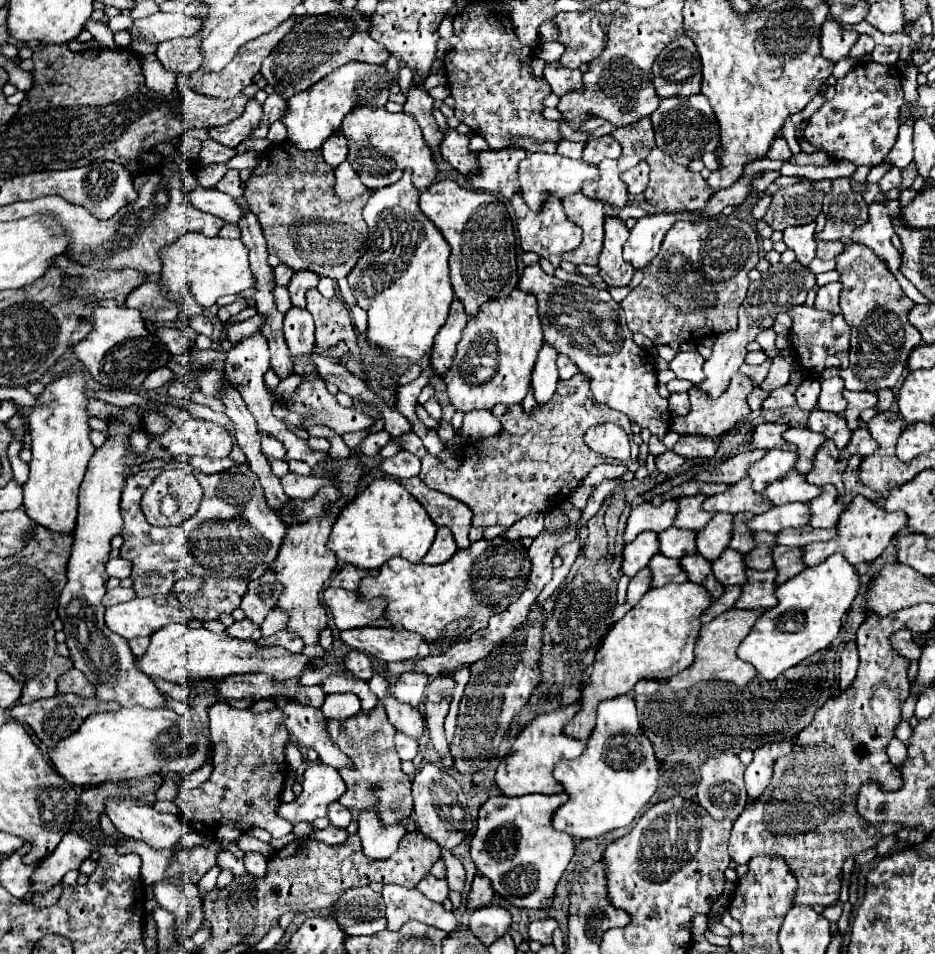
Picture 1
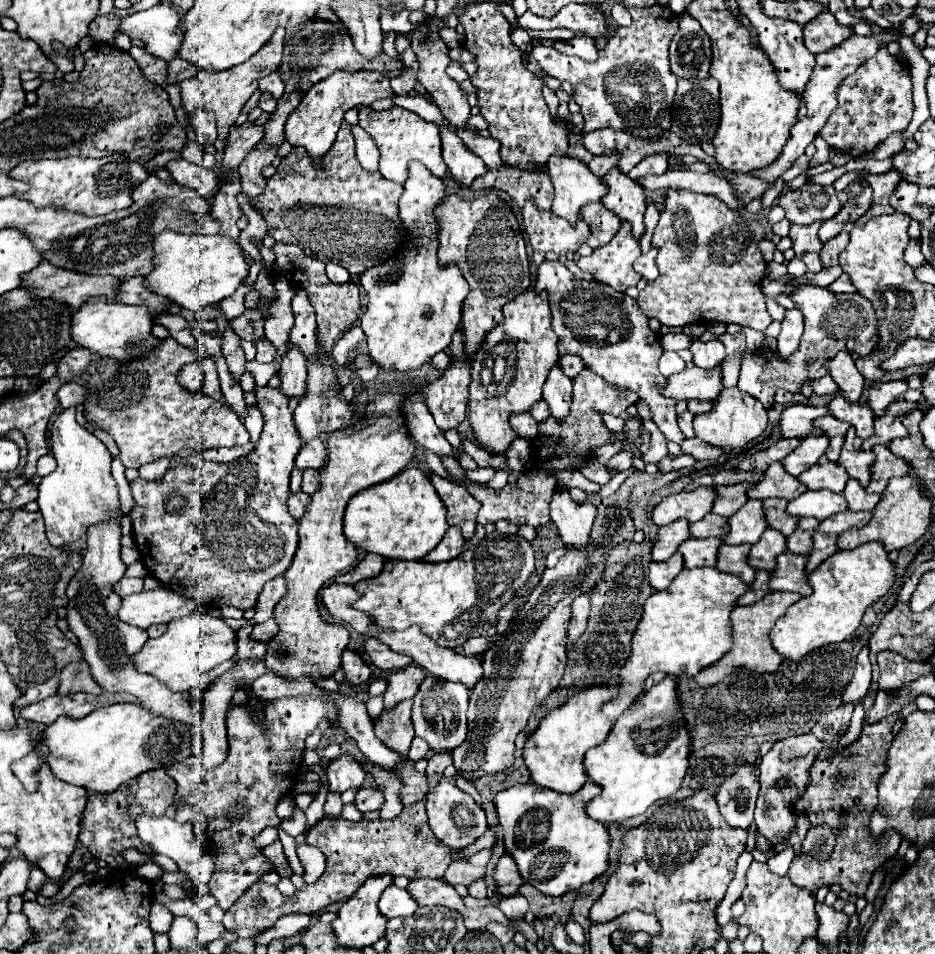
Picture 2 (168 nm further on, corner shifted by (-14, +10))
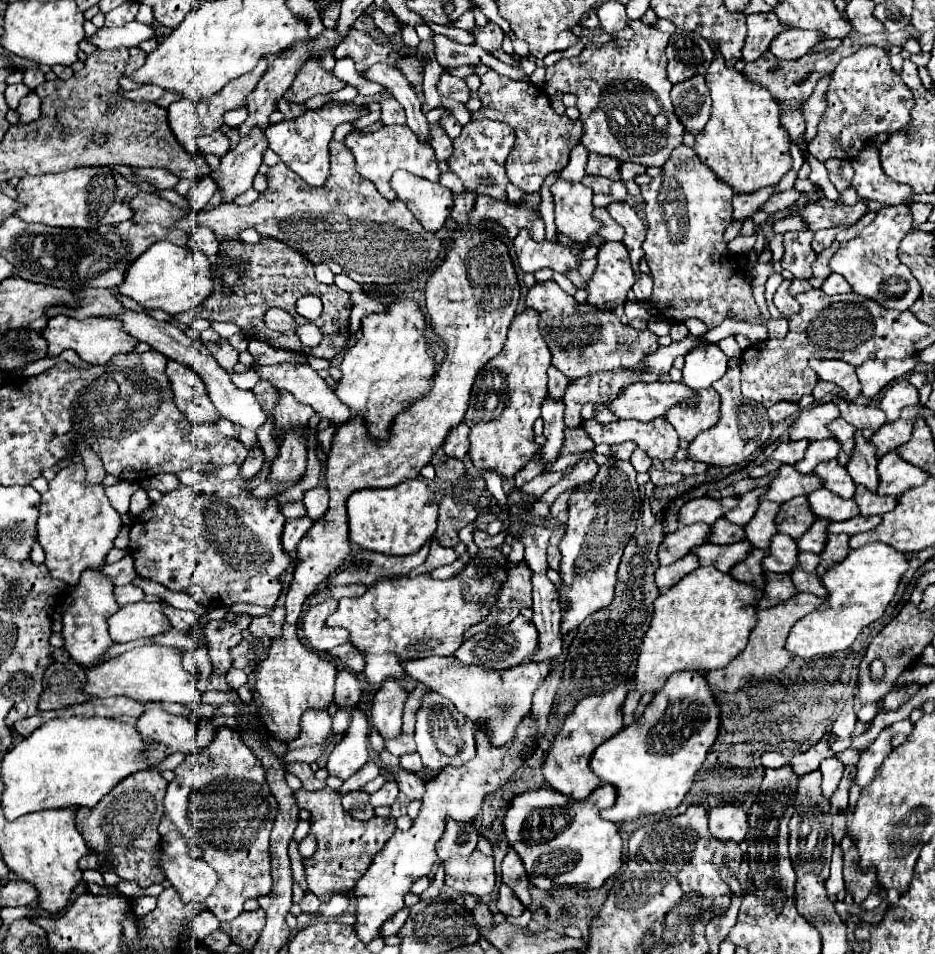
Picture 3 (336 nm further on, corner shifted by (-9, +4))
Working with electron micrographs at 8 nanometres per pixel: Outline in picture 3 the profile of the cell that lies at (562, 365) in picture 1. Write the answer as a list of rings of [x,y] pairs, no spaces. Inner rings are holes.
[[[551,366],[549,368],[549,394],[555,398],[561,398],[563,394],[565,394],[565,388],[567,388],[567,384],[569,384],[569,378],[561,372],[561,370],[557,370],[555,366]]]

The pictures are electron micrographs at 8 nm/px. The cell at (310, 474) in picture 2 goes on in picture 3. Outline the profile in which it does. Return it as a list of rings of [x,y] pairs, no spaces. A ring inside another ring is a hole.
[[[315,486],[311,490],[305,490],[305,494],[303,494],[303,504],[307,508],[307,514],[313,520],[319,520],[325,514],[327,502],[329,502],[329,494],[327,494],[325,486]]]

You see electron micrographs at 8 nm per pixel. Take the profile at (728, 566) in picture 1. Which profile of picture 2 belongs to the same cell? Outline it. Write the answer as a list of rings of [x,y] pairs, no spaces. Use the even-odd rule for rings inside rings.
[[[768,528],[764,536],[752,546],[748,562],[752,568],[760,570],[774,570],[776,568],[776,556],[786,552],[786,536],[782,536],[778,530]]]

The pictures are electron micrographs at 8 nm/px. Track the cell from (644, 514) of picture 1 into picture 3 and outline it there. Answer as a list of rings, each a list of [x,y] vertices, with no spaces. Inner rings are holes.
[[[703,496],[703,498],[695,498],[695,500],[689,500],[681,506],[679,514],[677,514],[677,520],[681,526],[687,526],[687,524],[695,524],[695,522],[705,522],[705,524],[713,524],[717,518],[721,518],[725,512],[729,512],[731,508],[737,506],[737,498],[709,498],[709,496]]]

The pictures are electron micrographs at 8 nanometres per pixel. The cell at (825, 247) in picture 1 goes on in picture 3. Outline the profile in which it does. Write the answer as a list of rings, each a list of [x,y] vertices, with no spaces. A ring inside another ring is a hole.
[[[835,240],[827,250],[823,250],[817,260],[813,262],[813,276],[811,276],[811,284],[813,288],[821,288],[821,284],[827,280],[827,276],[831,274],[831,268],[829,268],[829,258],[833,256],[833,252],[839,248],[839,242]]]

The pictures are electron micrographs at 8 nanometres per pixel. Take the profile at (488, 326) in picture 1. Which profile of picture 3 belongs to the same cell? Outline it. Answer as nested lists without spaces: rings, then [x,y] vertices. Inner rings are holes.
[[[525,308],[519,312],[507,336],[503,350],[479,370],[471,390],[465,422],[469,426],[469,456],[477,470],[493,470],[505,478],[513,478],[537,452],[533,442],[533,422],[541,416],[541,402],[547,396],[547,368],[551,352],[539,332],[539,312]]]

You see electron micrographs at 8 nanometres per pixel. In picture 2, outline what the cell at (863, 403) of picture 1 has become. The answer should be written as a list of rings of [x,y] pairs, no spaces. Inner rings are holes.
[[[894,380],[894,382],[876,382],[870,386],[868,394],[868,404],[876,412],[876,416],[884,416],[886,408],[908,390],[906,380]]]

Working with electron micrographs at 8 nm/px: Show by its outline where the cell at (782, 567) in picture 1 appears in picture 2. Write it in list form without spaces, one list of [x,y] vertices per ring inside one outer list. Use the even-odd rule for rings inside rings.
[[[814,532],[814,550],[808,556],[808,574],[814,572],[826,558],[830,558],[832,554],[838,552],[836,548],[836,534],[822,534],[822,532]]]

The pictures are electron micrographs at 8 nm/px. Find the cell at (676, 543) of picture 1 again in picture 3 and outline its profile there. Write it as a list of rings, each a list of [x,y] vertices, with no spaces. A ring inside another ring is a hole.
[[[719,518],[719,522],[711,524],[711,534],[707,540],[713,544],[733,544],[743,540],[743,528],[727,522],[725,518]]]

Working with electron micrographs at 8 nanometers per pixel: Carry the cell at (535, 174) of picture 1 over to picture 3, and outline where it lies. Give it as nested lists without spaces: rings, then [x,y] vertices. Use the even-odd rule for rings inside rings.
[[[557,180],[551,186],[555,202],[555,224],[557,232],[575,238],[577,242],[587,242],[599,228],[599,222],[593,220],[593,202],[591,188],[581,182]]]

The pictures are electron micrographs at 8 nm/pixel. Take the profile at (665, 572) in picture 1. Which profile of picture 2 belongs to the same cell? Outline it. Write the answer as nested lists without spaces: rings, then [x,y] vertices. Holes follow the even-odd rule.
[[[688,538],[678,552],[684,556],[688,568],[696,566],[716,566],[718,562],[718,548],[724,544],[724,538]]]

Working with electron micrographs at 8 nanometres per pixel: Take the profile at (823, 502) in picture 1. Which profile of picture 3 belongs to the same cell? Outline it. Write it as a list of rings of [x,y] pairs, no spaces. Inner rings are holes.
[[[857,486],[855,490],[855,496],[853,500],[857,502],[859,506],[859,512],[863,516],[875,516],[875,514],[885,514],[885,512],[891,512],[895,508],[895,502],[897,498],[891,498],[891,496],[879,496],[875,492],[869,492],[867,488],[863,486]]]

